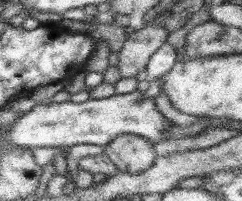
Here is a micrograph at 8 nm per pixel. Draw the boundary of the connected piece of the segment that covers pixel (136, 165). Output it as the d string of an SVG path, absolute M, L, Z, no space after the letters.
M122 134L104 148L104 153L119 171L141 174L149 170L157 159L150 140L137 134Z

